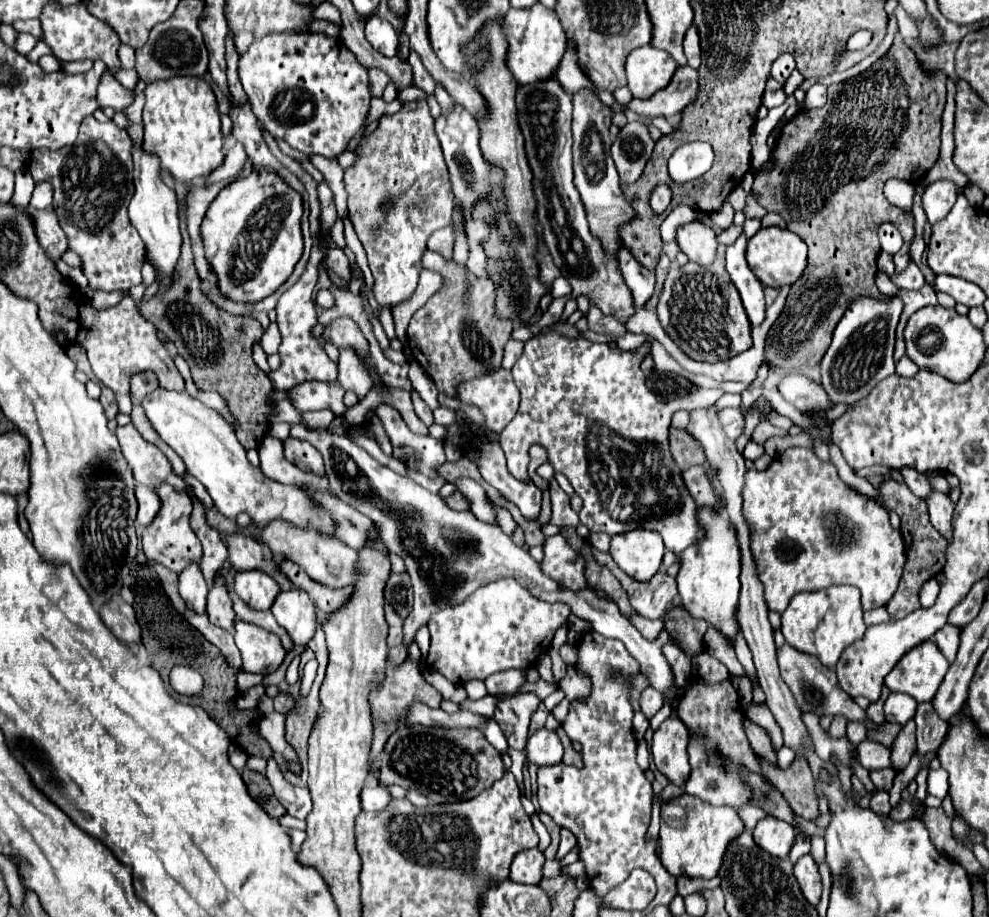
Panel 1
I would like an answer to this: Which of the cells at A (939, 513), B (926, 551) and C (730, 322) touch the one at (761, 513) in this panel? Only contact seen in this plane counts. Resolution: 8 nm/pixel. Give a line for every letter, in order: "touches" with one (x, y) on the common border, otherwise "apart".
A: apart
B: touches (903, 566)
C: apart

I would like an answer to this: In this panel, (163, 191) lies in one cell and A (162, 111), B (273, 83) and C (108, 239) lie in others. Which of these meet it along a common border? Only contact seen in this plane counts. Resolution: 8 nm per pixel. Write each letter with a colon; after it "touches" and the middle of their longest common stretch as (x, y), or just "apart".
A: touches (154, 154)
B: apart
C: touches (130, 201)

